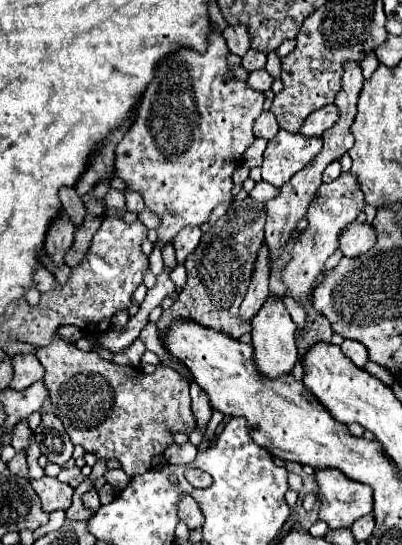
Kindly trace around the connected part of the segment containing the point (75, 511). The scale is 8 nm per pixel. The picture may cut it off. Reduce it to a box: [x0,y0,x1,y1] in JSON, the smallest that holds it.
[66,479,94,520]

